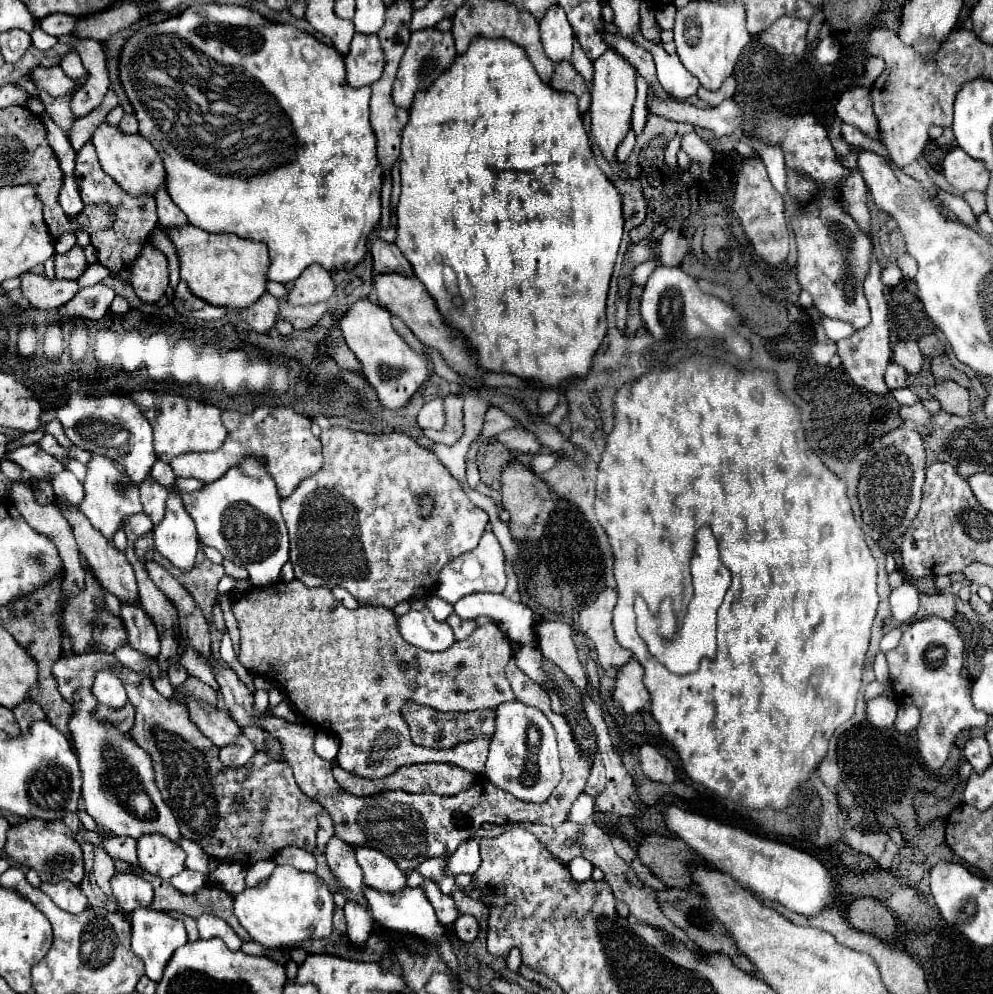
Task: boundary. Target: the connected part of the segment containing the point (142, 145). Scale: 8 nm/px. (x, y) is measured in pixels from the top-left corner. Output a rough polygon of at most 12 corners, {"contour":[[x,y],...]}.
{"contour":[[102,123],[92,143],[128,195],[156,195],[164,163],[148,139]]}

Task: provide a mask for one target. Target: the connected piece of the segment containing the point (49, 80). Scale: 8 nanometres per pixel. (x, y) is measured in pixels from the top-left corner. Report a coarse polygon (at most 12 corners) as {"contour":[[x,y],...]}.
{"contour":[[36,67],[36,87],[60,97],[78,89],[60,67]]}

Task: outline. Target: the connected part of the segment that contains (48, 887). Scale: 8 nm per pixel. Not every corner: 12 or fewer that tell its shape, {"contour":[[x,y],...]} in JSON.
{"contour":[[70,881],[42,883],[60,909],[82,913],[86,895]]}

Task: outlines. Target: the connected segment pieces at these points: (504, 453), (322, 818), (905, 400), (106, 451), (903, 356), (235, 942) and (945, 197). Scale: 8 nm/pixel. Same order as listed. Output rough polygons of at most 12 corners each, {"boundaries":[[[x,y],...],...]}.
{"boundaries":[[[482,441],[482,483],[500,489],[502,469],[512,453],[502,443]],[[326,809],[318,819],[316,848],[324,853],[334,835],[334,821]],[[894,389],[892,395],[902,405],[914,405],[918,395],[910,389]],[[86,397],[60,409],[74,445],[126,465],[140,485],[156,461],[152,425],[130,397]],[[900,341],[894,361],[908,373],[918,373],[924,363],[916,341]],[[200,915],[200,939],[222,939],[230,951],[238,951],[240,937],[222,919]],[[936,189],[936,197],[966,225],[976,215],[962,197]]]}

